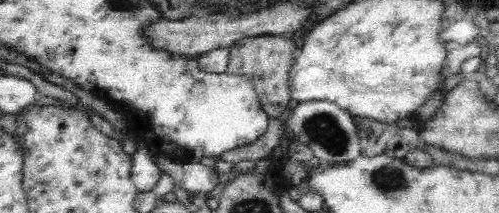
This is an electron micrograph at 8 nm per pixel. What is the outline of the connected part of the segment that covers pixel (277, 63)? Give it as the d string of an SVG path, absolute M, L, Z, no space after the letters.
M281 36L245 38L243 42L237 42L229 48L229 62L225 73L247 78L257 93L261 109L269 118L281 120L289 102L288 76L293 62L296 61L295 50L295 43Z

